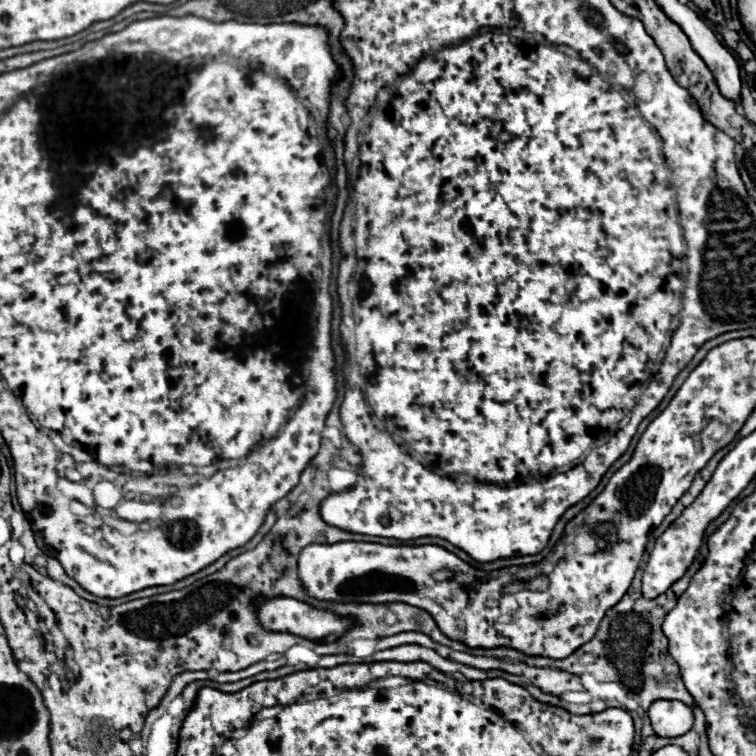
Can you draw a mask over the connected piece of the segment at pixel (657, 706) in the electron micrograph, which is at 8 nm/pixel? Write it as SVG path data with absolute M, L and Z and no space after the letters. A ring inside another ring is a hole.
M656 700L648 708L652 728L662 738L674 738L686 734L694 724L690 706L680 700Z

